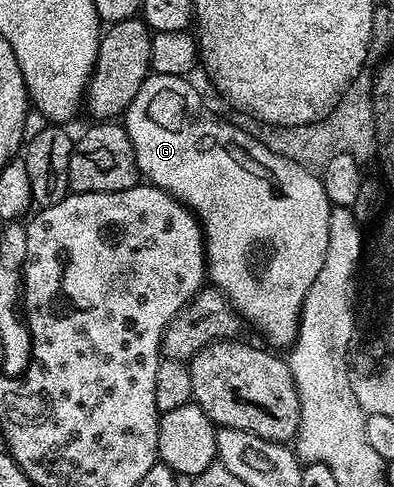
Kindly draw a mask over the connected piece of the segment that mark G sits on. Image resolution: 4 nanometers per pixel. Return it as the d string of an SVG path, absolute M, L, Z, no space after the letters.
M150 73L139 92L135 92L135 100L131 100L123 115L138 171L197 215L205 236L208 281L229 299L248 325L250 322L270 342L270 347L289 348L297 338L307 288L319 276L323 256L327 256L331 203L314 171L267 148L260 137L252 138L240 130L240 125L221 120L205 107L188 77L155 73Z

